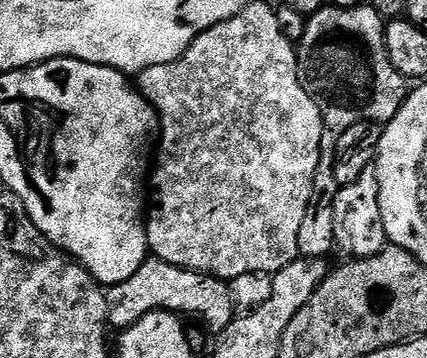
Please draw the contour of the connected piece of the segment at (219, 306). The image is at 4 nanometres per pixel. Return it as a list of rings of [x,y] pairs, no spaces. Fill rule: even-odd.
[[[149,259],[122,283],[107,290],[108,325],[113,330],[123,331],[130,328],[138,319],[159,309],[167,313],[192,315],[197,313],[205,326],[209,325],[216,335],[223,333],[224,328],[237,316],[238,310],[232,298],[232,290],[227,280],[213,277],[211,273],[196,273],[192,269],[174,267],[165,261]]]

